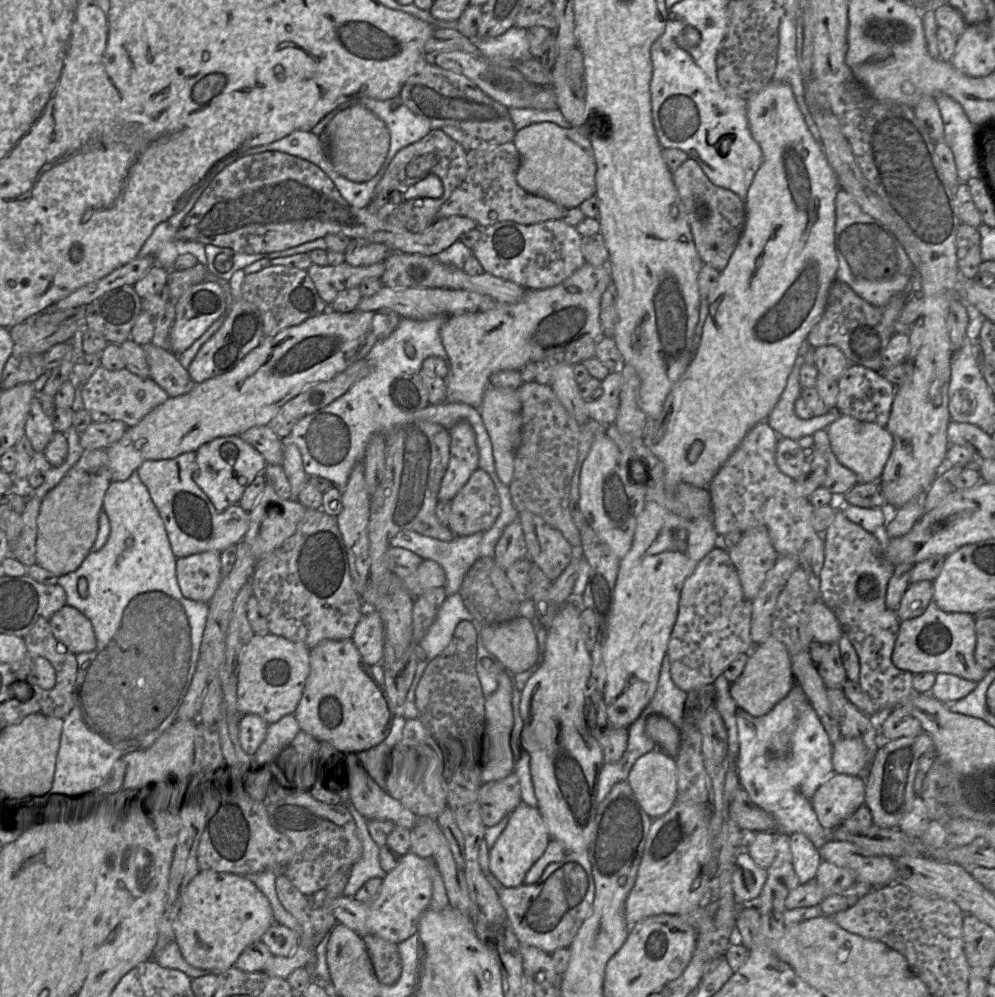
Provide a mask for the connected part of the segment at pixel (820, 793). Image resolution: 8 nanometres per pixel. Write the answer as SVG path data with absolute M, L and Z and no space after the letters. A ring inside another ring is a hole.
M832 774L811 798L821 826L832 831L865 804L866 780L862 775Z

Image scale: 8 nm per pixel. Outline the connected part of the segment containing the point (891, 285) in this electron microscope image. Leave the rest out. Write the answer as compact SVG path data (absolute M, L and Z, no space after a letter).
M840 188L836 194L835 200L835 213L836 213L836 223L835 223L835 252L839 262L838 271L837 271L837 279L849 285L861 298L869 302L874 306L883 306L885 305L890 298L898 293L903 291L911 279L914 276L914 266L910 261L908 254L906 253L904 247L900 243L900 241L895 237L895 235L887 228L882 222L873 218L872 216L865 213L860 206L857 204L852 195L846 192L844 189Z

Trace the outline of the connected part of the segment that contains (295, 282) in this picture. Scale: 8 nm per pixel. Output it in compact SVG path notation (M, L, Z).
M272 265L248 274L242 285L242 298L255 305L263 320L263 338L273 337L287 327L301 324L325 312L329 305L320 297L306 269Z

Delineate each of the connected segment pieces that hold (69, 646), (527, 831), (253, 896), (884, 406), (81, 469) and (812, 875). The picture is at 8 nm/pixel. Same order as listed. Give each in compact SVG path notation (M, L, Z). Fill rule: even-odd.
M65 605L50 618L54 637L68 651L77 655L96 648L96 637L91 621L78 609Z
M520 803L511 813L507 826L489 850L491 873L505 888L518 887L532 865L542 856L550 840L549 832L537 807Z
M200 870L184 891L182 906L173 923L173 929L175 941L188 964L201 970L220 974L235 966L241 953L250 944L261 940L263 934L274 923L269 900L248 877L212 870Z
M849 364L838 383L838 396L835 409L842 414L852 416L862 421L874 422L885 426L888 422L895 386L886 380L879 372L858 364Z
M84 449L79 460L42 499L37 517L36 564L58 577L79 568L96 540L103 499L111 481L106 449Z
M803 833L789 835L792 864L800 884L806 884L816 878L822 857L819 850Z

